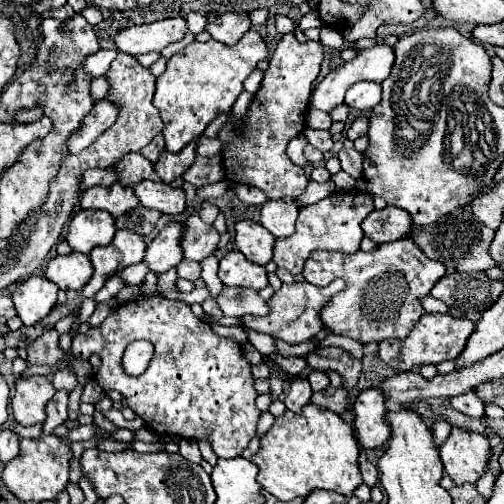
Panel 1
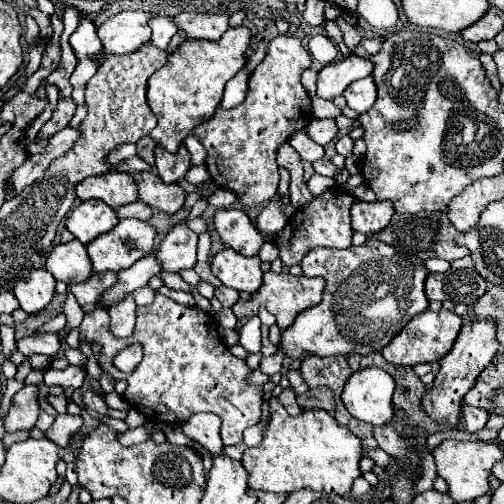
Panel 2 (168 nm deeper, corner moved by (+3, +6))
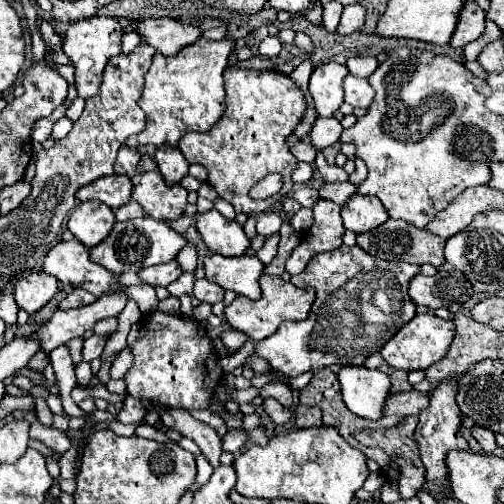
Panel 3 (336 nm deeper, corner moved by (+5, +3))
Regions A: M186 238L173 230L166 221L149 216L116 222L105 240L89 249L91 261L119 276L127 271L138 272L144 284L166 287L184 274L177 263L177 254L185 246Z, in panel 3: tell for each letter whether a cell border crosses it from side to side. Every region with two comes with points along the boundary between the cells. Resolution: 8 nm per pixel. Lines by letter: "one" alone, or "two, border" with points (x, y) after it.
A: two, border (176, 258), (145, 266), (138, 272)

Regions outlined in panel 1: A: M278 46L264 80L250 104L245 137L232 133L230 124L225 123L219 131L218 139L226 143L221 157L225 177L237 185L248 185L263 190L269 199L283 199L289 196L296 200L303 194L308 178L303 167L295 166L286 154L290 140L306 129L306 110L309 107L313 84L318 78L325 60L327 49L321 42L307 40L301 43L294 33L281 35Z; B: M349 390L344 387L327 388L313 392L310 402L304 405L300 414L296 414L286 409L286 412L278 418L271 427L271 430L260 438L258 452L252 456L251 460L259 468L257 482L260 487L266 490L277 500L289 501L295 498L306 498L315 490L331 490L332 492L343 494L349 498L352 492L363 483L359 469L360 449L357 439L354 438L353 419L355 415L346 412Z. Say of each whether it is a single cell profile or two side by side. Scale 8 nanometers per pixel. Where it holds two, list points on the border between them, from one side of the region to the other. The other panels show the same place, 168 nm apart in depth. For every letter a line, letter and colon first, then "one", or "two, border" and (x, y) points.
A: one
B: two, border (310, 402), (312, 401), (317, 405), (340, 413), (351, 424)

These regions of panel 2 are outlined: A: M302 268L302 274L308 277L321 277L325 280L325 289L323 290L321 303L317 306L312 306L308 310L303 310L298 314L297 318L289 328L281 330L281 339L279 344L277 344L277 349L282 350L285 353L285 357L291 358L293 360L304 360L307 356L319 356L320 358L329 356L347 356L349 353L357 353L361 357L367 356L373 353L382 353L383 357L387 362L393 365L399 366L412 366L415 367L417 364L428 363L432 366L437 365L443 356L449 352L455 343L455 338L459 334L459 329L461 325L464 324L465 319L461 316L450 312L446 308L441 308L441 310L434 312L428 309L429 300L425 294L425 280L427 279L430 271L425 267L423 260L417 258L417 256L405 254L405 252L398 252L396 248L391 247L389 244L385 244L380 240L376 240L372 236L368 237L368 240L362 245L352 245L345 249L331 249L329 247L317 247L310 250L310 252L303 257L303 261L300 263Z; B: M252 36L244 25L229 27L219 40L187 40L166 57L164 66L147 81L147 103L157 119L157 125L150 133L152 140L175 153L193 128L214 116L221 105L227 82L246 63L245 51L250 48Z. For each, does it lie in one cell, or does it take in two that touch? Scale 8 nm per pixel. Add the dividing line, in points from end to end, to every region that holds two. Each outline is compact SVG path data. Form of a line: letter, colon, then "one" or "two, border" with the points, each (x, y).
A: two, border (427, 309), (417, 313), (382, 348), (382, 352)
B: one

